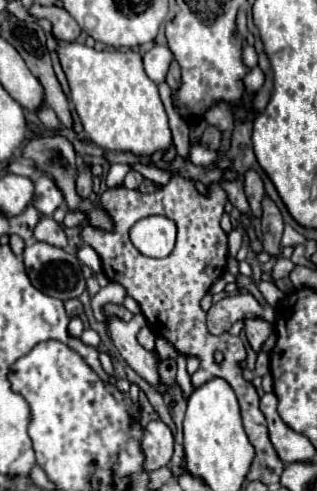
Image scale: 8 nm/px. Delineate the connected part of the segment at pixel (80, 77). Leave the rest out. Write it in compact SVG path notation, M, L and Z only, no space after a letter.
M46 33L46 38L48 50L60 55L70 85L70 99L88 139L110 151L132 151L138 155L152 155L172 145L158 85L144 73L138 51L98 51L76 41L61 46L51 33Z

